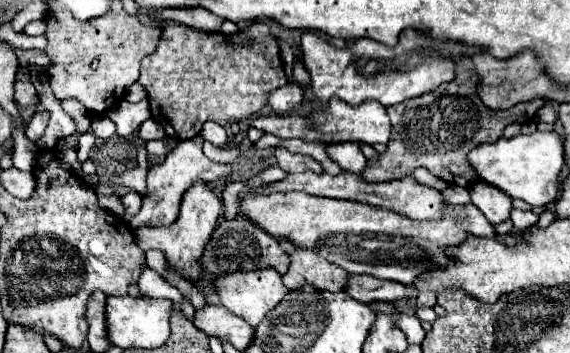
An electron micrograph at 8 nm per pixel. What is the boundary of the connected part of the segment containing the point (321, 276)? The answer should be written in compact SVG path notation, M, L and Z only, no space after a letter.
M292 250L290 252L290 268L282 276L282 282L288 290L298 290L304 284L310 284L318 290L342 292L346 284L346 270L338 270L338 266L326 262L322 256L310 250Z

